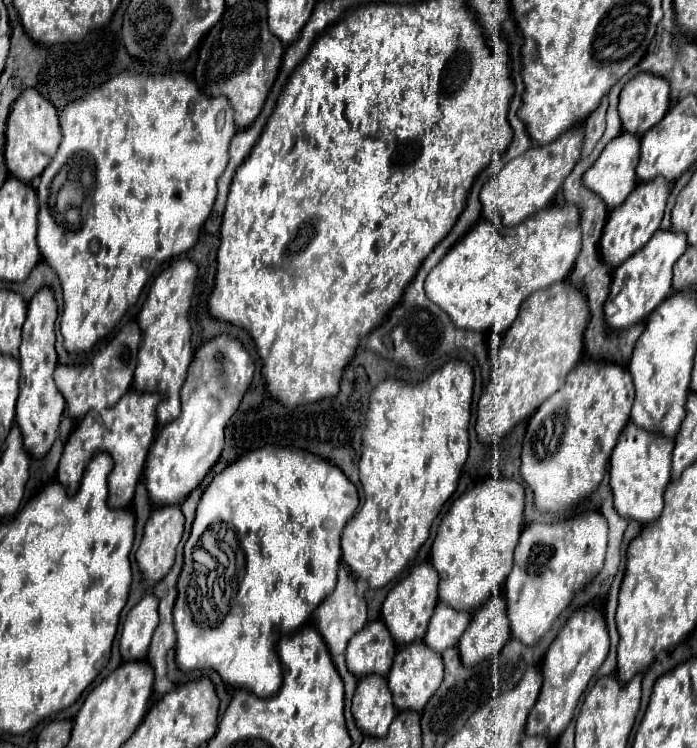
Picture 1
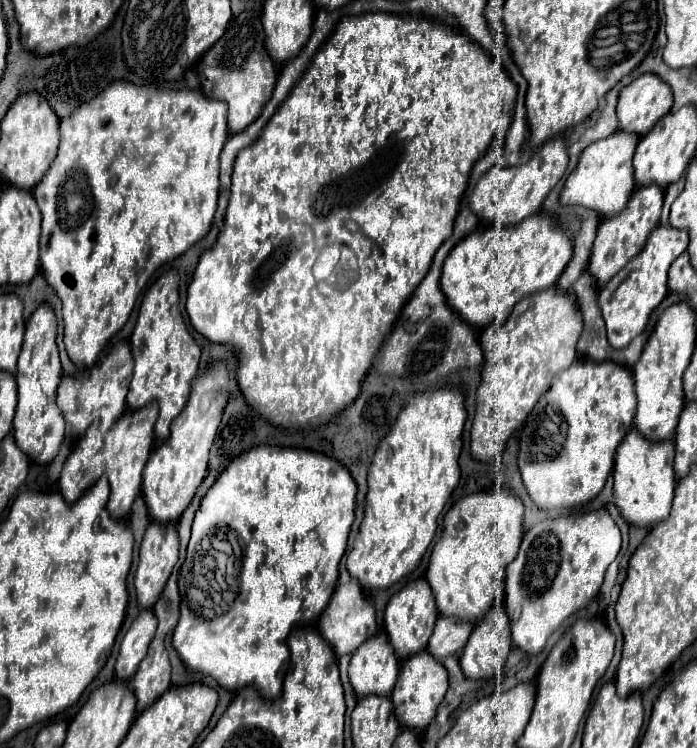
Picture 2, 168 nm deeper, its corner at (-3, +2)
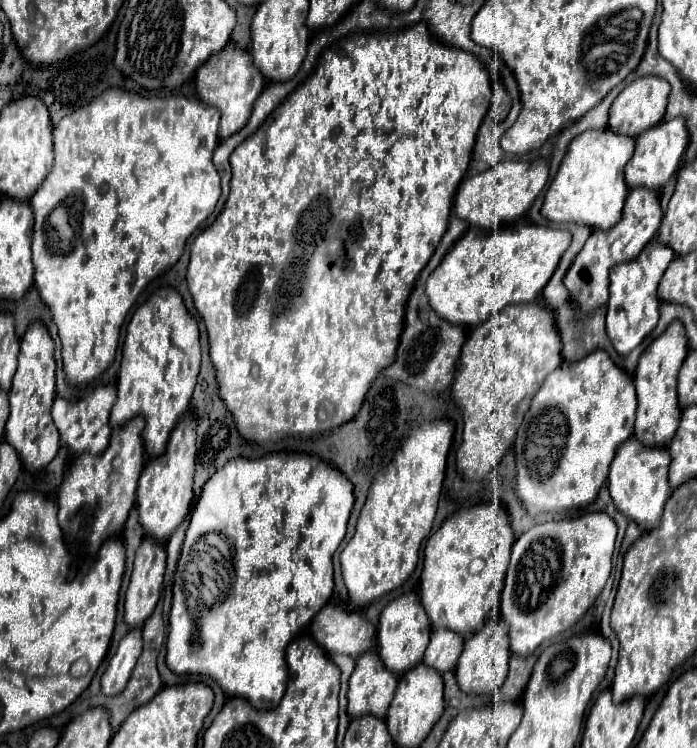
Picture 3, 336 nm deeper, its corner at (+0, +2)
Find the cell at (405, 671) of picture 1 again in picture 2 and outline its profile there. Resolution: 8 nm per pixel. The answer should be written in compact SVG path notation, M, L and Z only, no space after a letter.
M427 651L417 653L415 657L411 657L411 661L403 661L401 671L399 671L399 681L391 693L397 721L407 729L425 731L427 725L433 721L445 693L447 693L447 671Z

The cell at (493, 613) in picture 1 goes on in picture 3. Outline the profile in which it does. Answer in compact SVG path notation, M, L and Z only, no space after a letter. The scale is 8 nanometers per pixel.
M502 619L490 621L484 629L476 631L472 637L464 641L464 651L456 665L456 681L466 693L496 693L508 673L510 649L508 649L508 627Z

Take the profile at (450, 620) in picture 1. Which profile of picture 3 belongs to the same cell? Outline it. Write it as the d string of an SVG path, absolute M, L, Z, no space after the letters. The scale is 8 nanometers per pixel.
M434 629L432 641L424 653L424 663L438 673L452 671L462 653L464 639L450 629Z

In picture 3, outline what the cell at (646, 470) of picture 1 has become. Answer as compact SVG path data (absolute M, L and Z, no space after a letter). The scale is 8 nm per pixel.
M630 437L616 449L616 457L610 465L608 491L620 513L632 519L640 529L650 531L660 523L664 503L672 489L668 485L668 471L671 463L669 452L664 447L644 447L636 437Z

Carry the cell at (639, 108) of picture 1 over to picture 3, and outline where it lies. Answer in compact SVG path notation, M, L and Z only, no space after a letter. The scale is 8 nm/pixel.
M648 75L648 77L634 79L630 85L626 85L622 89L622 93L614 99L614 103L610 107L610 125L608 125L610 131L620 133L620 135L638 137L640 133L644 133L646 129L650 129L662 121L662 117L666 113L668 95L670 95L670 85L662 77Z

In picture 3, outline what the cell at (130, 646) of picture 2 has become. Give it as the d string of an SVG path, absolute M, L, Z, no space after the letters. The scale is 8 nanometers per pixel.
M132 629L120 641L116 655L112 657L106 673L102 675L102 693L104 695L116 695L126 687L126 683L132 675L132 669L140 657L140 649L142 649L140 629Z

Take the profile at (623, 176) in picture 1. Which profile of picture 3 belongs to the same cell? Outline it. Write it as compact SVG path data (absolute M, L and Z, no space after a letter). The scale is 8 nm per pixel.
M604 131L580 133L550 183L542 205L542 215L554 223L582 223L592 229L610 229L622 217L622 207L628 195L624 167L634 153L634 139Z

